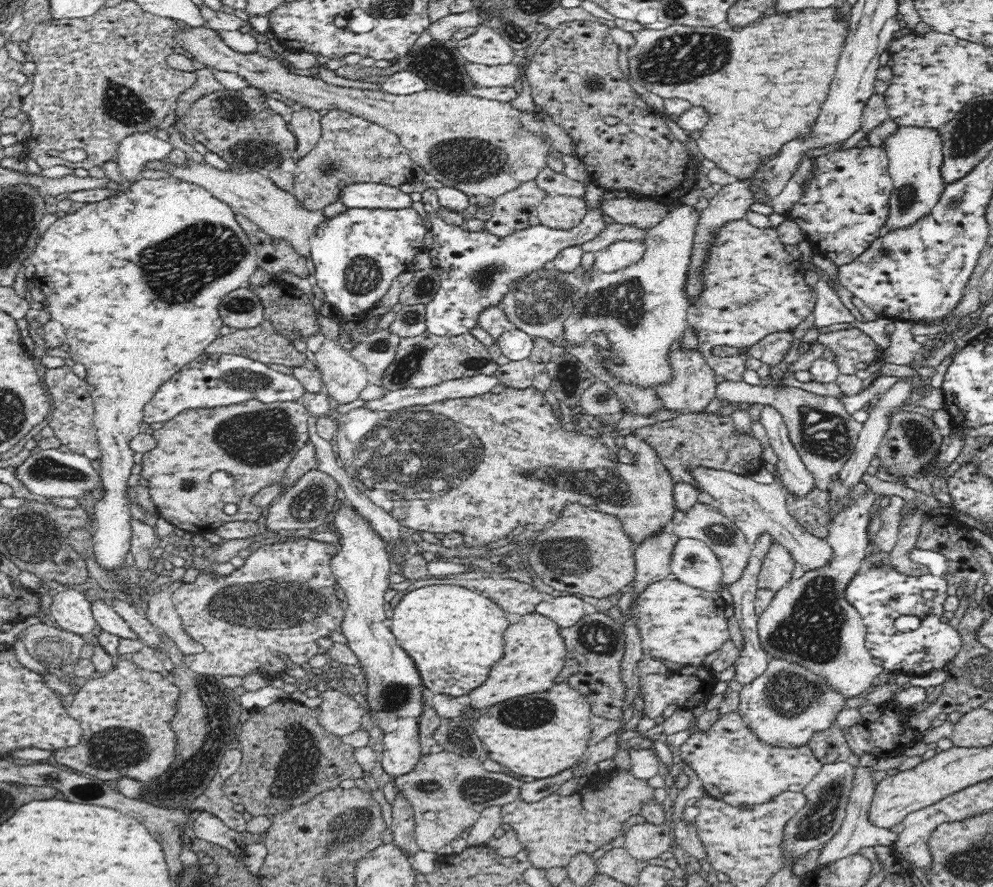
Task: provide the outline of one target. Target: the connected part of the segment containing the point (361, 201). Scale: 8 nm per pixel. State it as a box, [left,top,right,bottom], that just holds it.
[338,183,413,211]

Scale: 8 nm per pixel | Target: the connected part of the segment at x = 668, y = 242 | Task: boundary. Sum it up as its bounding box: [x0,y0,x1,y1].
[564,205,700,386]

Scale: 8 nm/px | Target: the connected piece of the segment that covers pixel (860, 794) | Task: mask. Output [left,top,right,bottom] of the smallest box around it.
[816,755,905,869]

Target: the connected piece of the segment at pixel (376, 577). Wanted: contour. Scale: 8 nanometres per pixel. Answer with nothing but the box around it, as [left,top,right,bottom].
[329,504,425,778]

